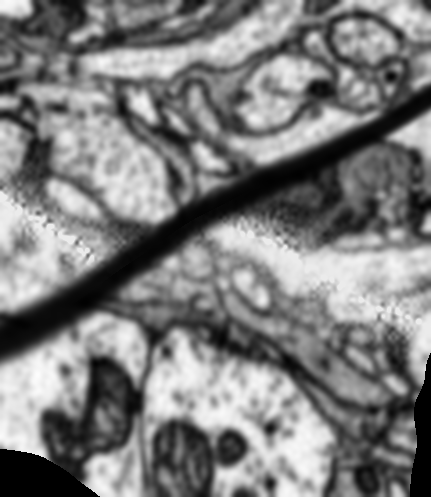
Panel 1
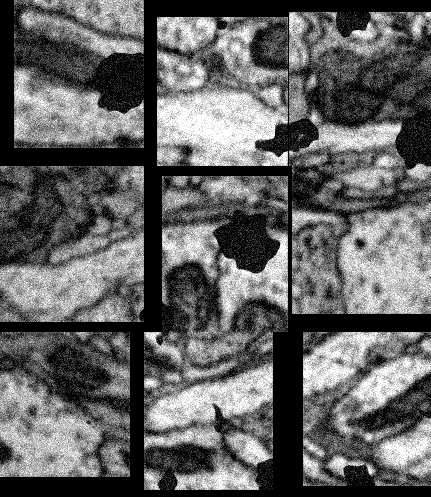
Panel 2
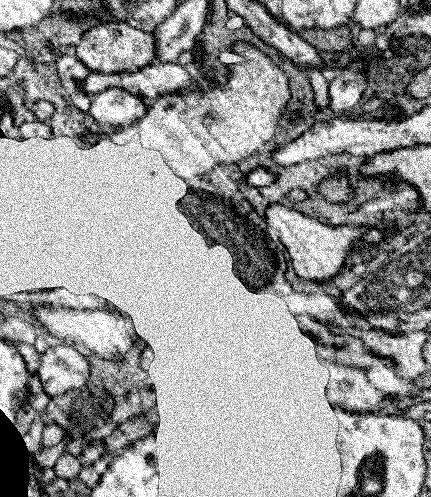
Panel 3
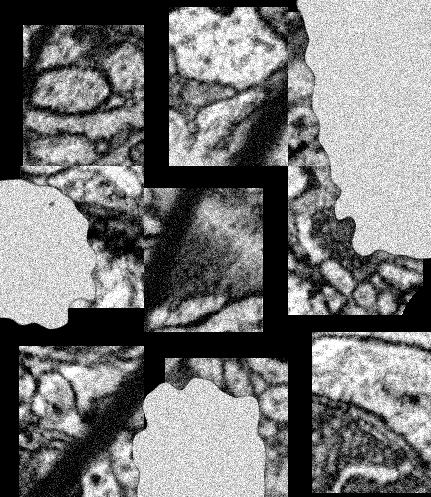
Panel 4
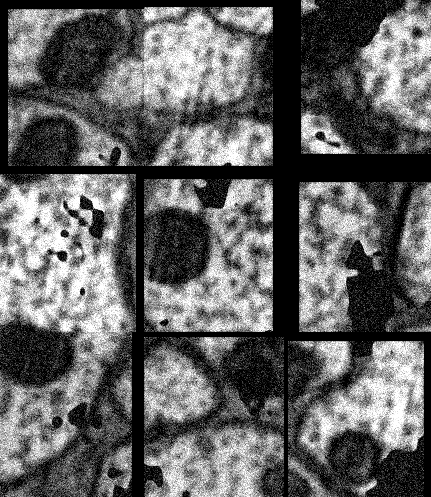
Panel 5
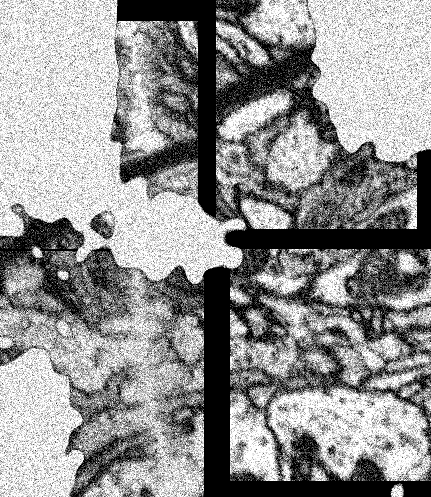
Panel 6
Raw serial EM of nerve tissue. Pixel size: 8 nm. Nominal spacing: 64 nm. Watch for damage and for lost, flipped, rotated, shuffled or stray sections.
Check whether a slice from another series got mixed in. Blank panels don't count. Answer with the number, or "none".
5

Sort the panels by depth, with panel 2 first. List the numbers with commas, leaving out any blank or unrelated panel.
2, 1, 6, 3, 4

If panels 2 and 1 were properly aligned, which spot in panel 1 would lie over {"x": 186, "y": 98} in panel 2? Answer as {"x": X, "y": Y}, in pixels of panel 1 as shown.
{"x": 359, "y": 114}

